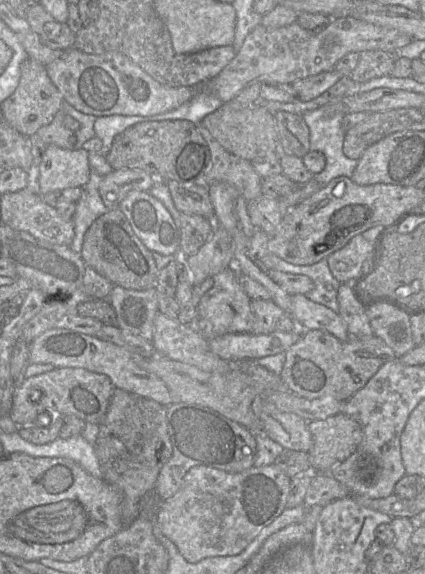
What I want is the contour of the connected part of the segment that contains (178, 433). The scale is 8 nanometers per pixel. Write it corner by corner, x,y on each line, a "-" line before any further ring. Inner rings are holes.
184,402
172,403
166,407
166,425
172,454
161,468
154,488
154,492
162,501
173,497
178,492
185,474
195,466
204,465
228,473
240,473
253,466
257,450
253,432
212,408

